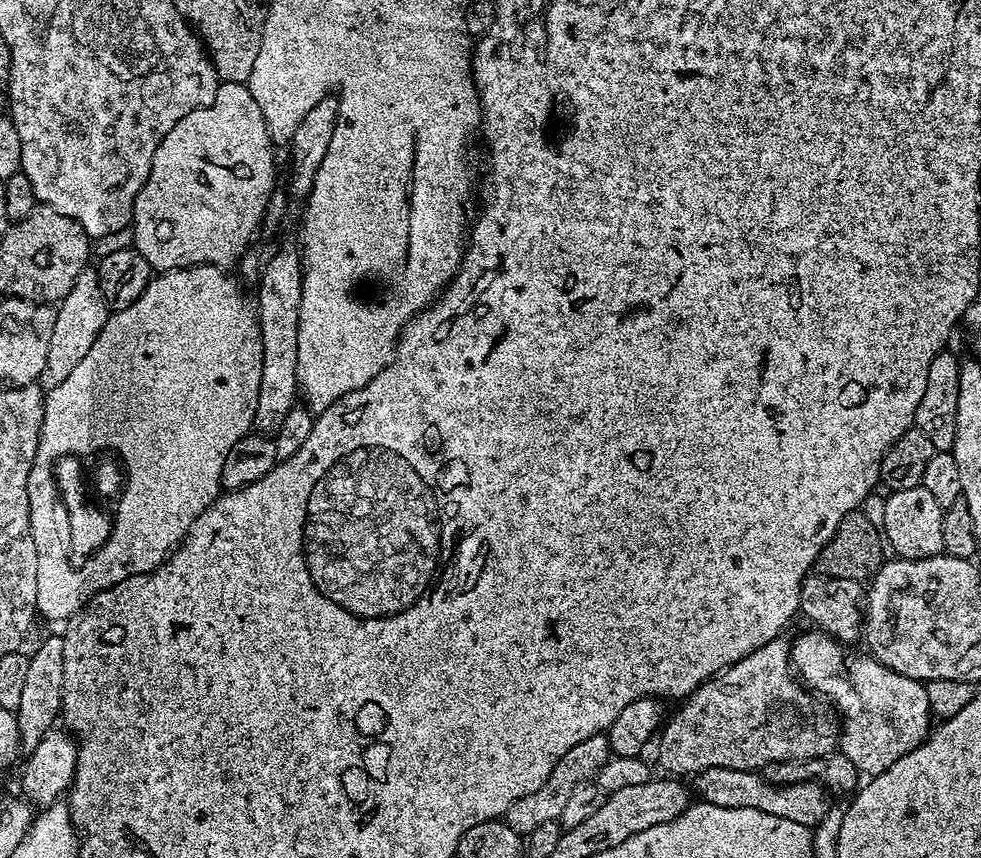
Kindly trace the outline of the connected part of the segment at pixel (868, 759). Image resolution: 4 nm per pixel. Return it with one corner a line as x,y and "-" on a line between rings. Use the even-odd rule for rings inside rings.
819,630
808,631
812,632
794,640
790,660
795,671
802,677
803,683
813,693
832,699
831,707
838,717
838,751
850,758
850,762
854,762
856,769
865,777
871,778
882,774
882,770
890,770
890,766
894,766
894,762
898,762
902,754
910,754
910,750
914,750
926,740
933,727
934,717
930,710
930,702
926,698
924,684
882,666
868,654
856,656
847,664
844,661
845,645

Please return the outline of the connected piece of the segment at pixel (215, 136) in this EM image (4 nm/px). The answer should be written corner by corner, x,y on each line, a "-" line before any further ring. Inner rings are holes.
234,82
221,83
220,88
216,91
214,102
210,102
210,106
206,106
202,110
194,110
194,114
186,114
186,118
182,118
182,122
178,122
178,126
174,126
174,130
170,130
170,134
166,134
166,138
162,138
162,142
152,159
148,180
142,186
142,190
132,207
130,233
132,232
133,241
131,240
131,243
136,251
140,252
142,258
146,258
146,262
150,262
152,269
160,274
173,272
175,268
192,268
196,264
212,264
215,268
225,270
239,265
240,257
249,251
251,244
248,243
251,242
252,235
259,228
262,228
264,213
268,210
268,203
273,192
277,191
278,188
278,184
276,184
276,156
272,151
274,151
274,145
266,130
266,118
262,118
262,110
258,110
258,102
254,102
254,94
250,94
248,85
235,84

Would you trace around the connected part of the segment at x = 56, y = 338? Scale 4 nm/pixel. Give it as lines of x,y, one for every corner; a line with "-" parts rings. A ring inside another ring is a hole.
95,267
85,268
78,278
74,278
74,286
70,286
70,294
60,301
56,308
54,318
54,330
50,333
50,350
46,353
46,376
49,381
59,382
62,378
67,378
70,370
86,358
86,353
90,346
94,346
94,338
106,326
110,309
106,298
102,294
100,285
100,274

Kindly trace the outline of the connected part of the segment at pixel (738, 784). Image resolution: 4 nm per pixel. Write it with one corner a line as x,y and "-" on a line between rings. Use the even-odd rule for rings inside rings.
708,767
697,772
692,778
692,790
705,804
726,809
760,809
763,813
777,815
811,829
824,820
832,807
829,793
816,781
774,784
757,771
731,770
729,767

